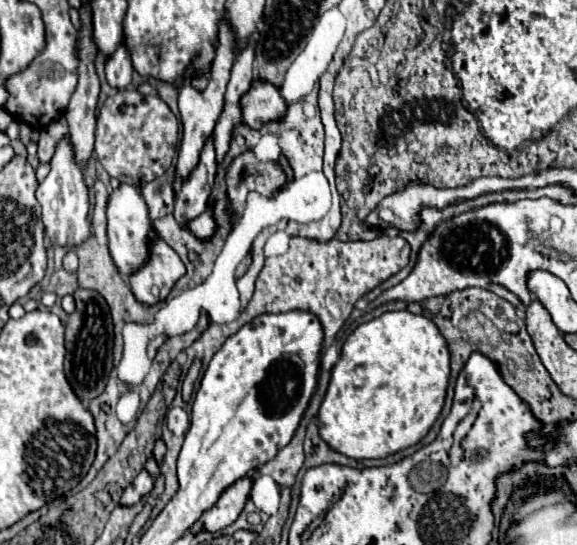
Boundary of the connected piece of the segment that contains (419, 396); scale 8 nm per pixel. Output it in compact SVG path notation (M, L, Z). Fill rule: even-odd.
M390 311L368 323L356 327L342 347L338 363L332 367L330 385L324 395L324 401L318 409L318 429L320 437L342 455L352 459L384 459L406 447L416 445L422 437L428 435L434 421L438 419L446 387L450 379L450 353L446 339L438 327L422 317L412 315L410 311Z

